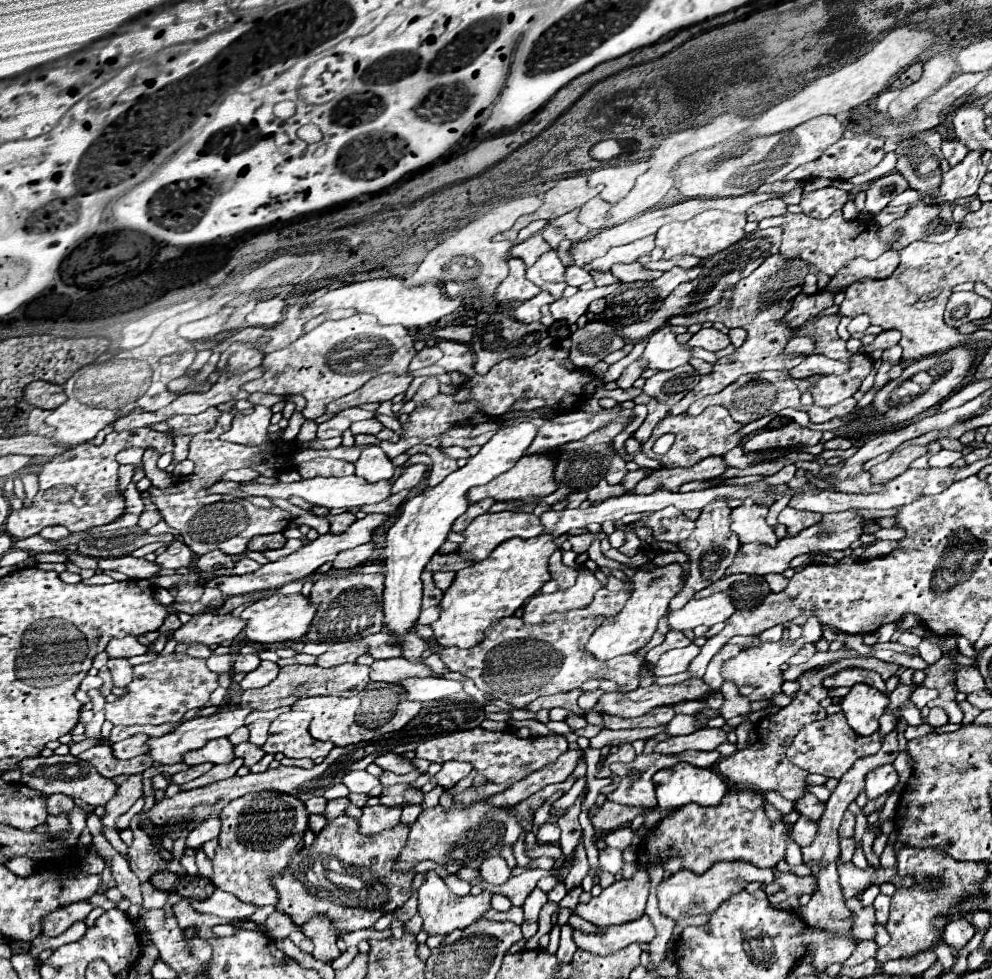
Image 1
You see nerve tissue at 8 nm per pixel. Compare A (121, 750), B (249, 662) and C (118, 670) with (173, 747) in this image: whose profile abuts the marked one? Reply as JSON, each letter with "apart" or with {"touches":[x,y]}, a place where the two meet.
{"A":{"touches":[146,746]},"B":"apart","C":"apart"}

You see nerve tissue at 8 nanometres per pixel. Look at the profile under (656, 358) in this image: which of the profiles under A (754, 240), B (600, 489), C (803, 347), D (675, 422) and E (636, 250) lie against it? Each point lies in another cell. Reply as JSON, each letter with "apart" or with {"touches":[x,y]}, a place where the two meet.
{"A":{"touches":[657,329]},"B":"apart","C":"apart","D":"apart","E":"apart"}

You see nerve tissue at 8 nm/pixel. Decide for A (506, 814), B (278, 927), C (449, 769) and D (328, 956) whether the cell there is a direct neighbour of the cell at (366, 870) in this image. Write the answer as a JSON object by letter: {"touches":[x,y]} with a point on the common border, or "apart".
{"A":{"touches":[400,853]},"B":{"touches":[289,916]},"C":"apart","D":{"touches":[328,922]}}

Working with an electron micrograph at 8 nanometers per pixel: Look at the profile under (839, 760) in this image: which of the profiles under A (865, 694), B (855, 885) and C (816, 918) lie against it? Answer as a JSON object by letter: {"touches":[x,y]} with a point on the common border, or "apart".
{"A":{"touches":[854,729]},"B":"apart","C":{"touches":[863,758]}}

